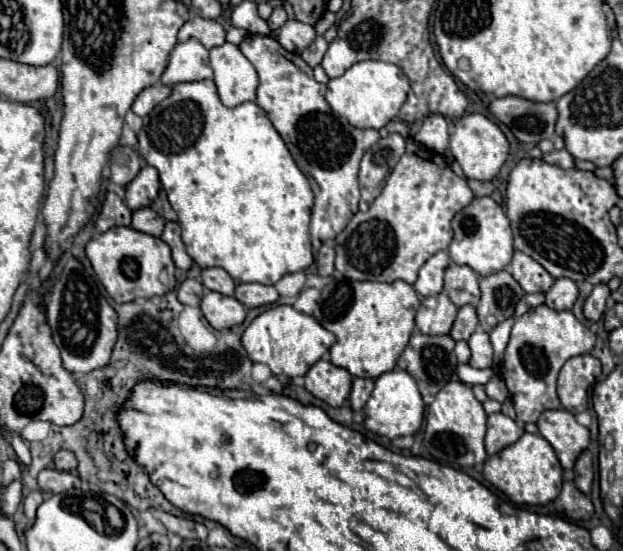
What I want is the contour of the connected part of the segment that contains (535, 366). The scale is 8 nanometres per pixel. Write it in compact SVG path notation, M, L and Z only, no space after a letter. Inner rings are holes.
M540 305L516 317L510 331L510 341L504 349L500 375L508 387L510 401L514 403L518 415L518 423L536 423L544 411L560 407L556 395L556 377L560 367L570 357L590 353L594 343L596 335L584 323L580 323L572 315L572 311L556 311L548 305Z

